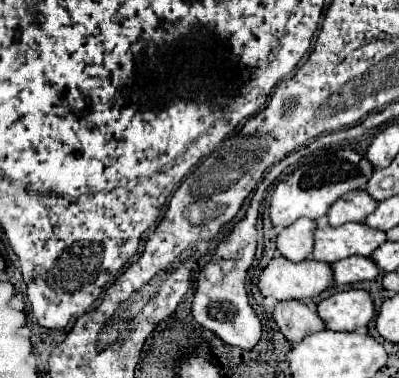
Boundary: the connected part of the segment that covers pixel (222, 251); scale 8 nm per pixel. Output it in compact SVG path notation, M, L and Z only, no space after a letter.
M261 183L255 191L251 205L247 209L247 215L243 221L235 225L235 229L217 245L217 253L211 263L207 263L199 273L199 285L193 297L193 317L195 321L213 331L219 339L223 339L227 345L235 345L241 349L253 349L261 339L261 321L253 307L249 305L247 291L245 291L245 277L247 271L255 259L255 247L257 247L257 215L259 205L265 199L265 185Z

